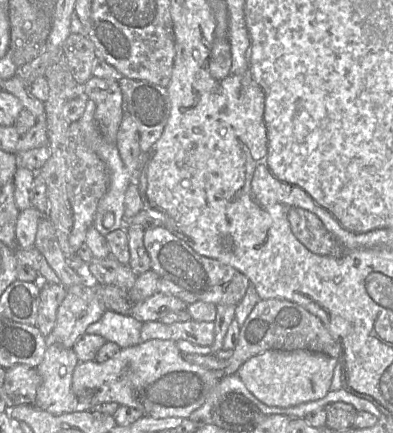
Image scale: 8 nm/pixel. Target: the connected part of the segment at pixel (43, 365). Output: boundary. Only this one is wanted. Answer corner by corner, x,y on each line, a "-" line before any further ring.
49,343
42,362
36,367
41,384
35,405
58,415
77,411
77,398
72,391
72,374
79,360
72,348

